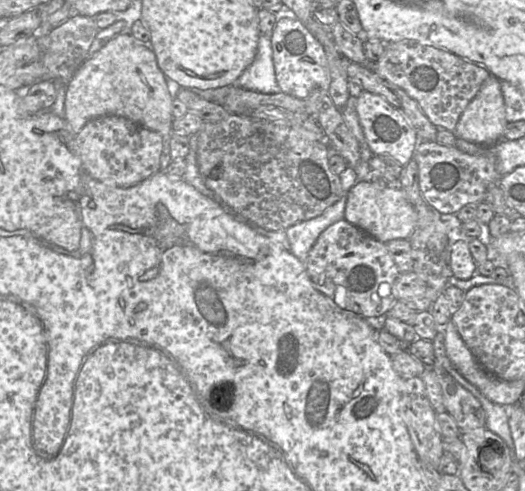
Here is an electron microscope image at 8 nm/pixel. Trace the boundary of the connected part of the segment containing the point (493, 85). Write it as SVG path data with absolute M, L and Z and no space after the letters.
M490 75L462 113L454 133L457 138L468 142L480 146L492 146L500 140L505 140L503 133L507 123L500 80Z

